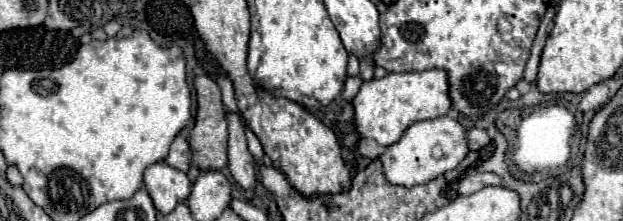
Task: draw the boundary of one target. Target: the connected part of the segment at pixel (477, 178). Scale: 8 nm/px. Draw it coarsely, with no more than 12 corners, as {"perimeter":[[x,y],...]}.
{"perimeter":[[468,171],[458,181],[458,195],[470,195],[488,185],[500,185],[494,173]]}

